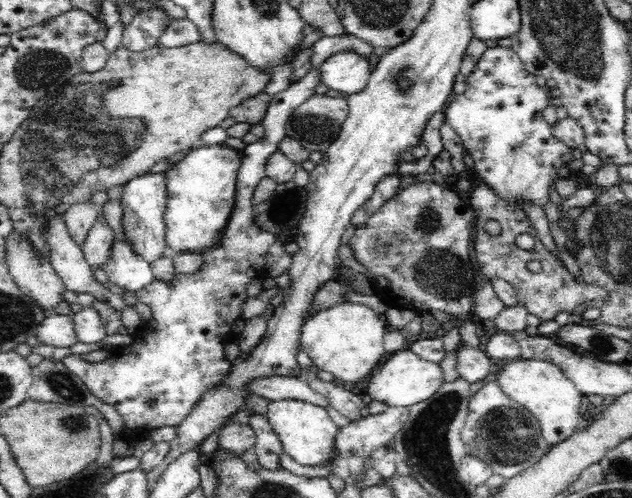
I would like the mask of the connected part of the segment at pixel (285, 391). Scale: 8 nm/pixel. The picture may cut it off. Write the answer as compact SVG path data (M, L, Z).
M283 376L260 377L260 379L250 383L248 393L265 397L270 402L295 399L323 407L324 409L331 407L325 396L317 394L301 378Z

